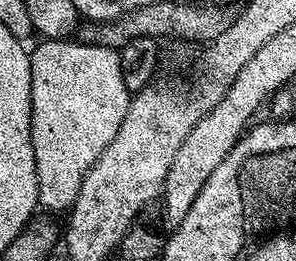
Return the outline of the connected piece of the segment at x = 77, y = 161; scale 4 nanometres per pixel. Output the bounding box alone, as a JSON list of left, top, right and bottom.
[29,39,131,212]

